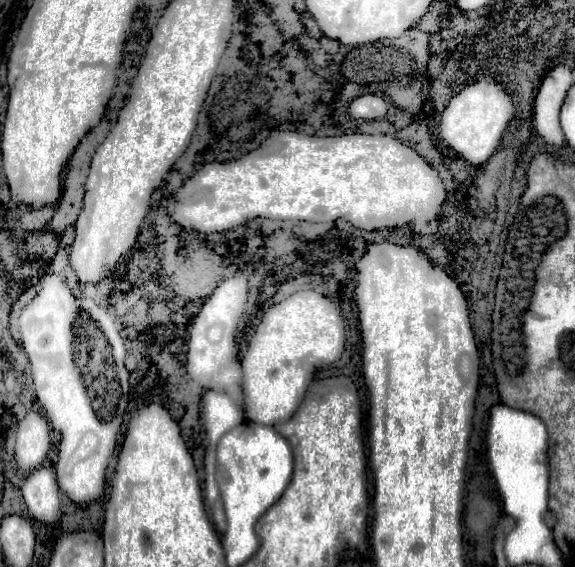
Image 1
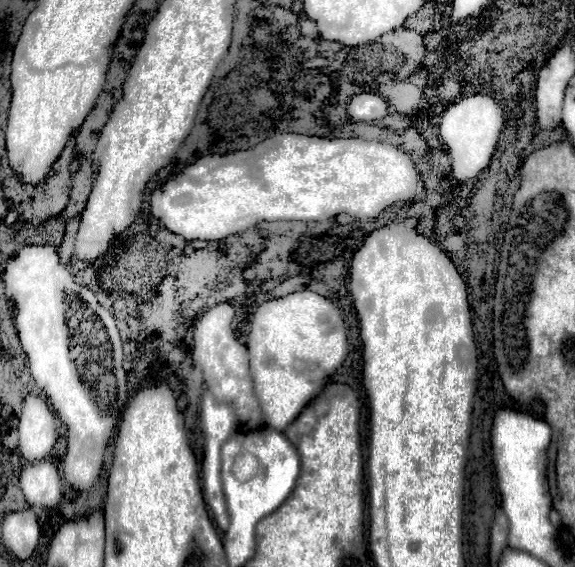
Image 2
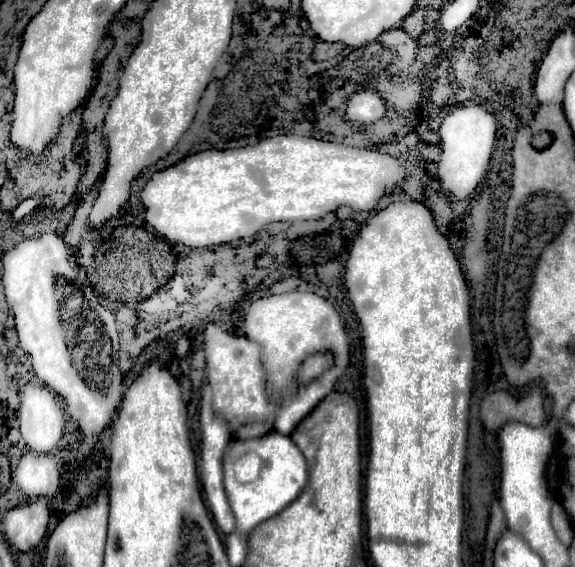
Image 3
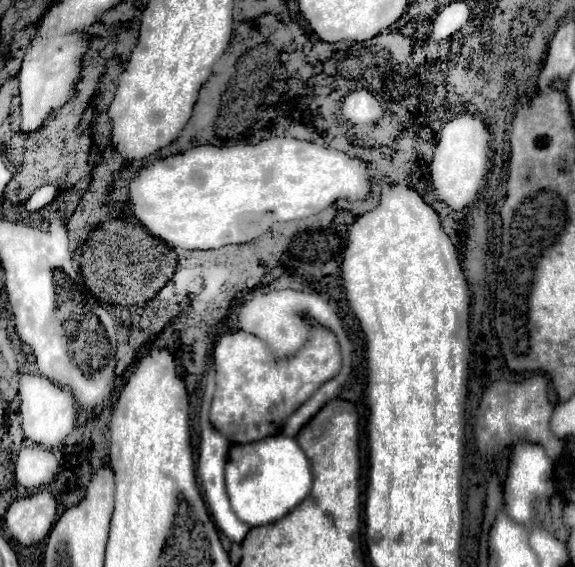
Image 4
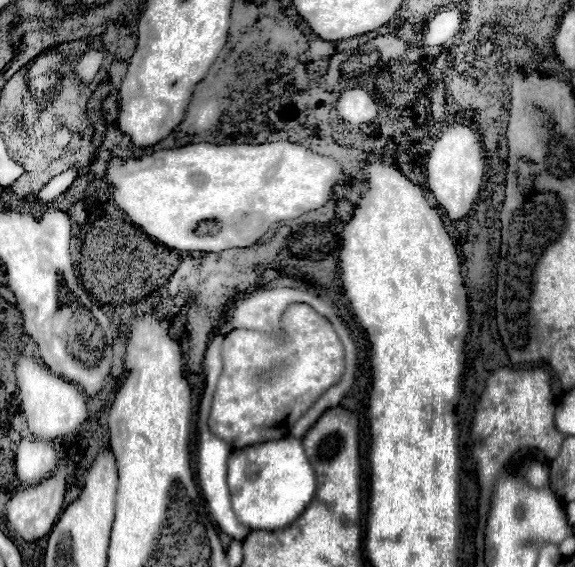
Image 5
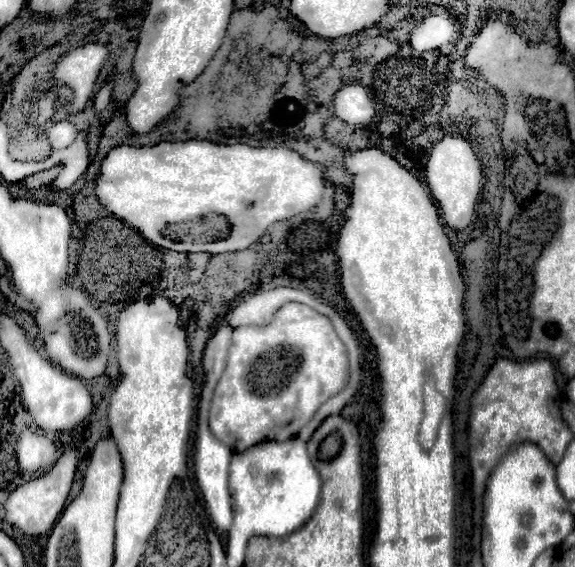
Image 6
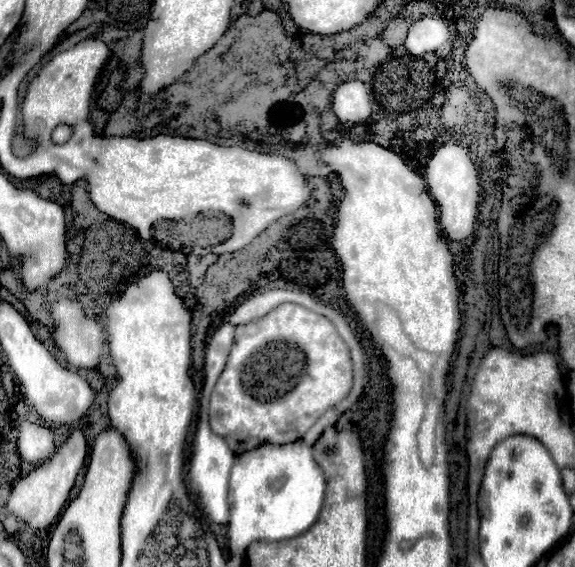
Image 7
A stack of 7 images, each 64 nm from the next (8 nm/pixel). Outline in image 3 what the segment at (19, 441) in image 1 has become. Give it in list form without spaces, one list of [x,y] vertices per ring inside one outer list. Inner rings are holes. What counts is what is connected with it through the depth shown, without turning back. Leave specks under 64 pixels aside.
[[[26,382],[22,386],[20,396],[22,396],[22,404],[20,404],[18,416],[20,416],[22,438],[28,444],[30,452],[48,454],[60,442],[60,438],[66,434],[66,422],[68,422],[66,404],[58,394],[54,394],[50,388],[46,388],[44,384],[38,384],[38,382]]]

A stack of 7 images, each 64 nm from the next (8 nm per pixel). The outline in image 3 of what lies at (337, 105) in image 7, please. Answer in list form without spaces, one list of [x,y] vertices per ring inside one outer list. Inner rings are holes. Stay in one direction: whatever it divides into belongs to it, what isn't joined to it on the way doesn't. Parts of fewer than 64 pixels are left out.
[[[354,92],[346,102],[346,118],[360,124],[372,124],[376,120],[382,120],[384,112],[384,100],[376,92]]]

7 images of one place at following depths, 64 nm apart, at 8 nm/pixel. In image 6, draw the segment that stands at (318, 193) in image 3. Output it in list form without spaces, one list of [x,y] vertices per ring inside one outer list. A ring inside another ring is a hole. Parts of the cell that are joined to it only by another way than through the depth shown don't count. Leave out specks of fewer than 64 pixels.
[[[206,140],[166,142],[152,146],[118,144],[102,158],[96,172],[98,202],[136,228],[146,240],[174,252],[224,254],[248,248],[268,226],[282,218],[310,210],[322,198],[324,176],[320,164],[304,162],[288,148],[250,148],[246,144],[212,144]],[[200,214],[224,214],[230,220],[230,236],[212,244],[180,244],[160,236],[166,224],[190,222]]]

